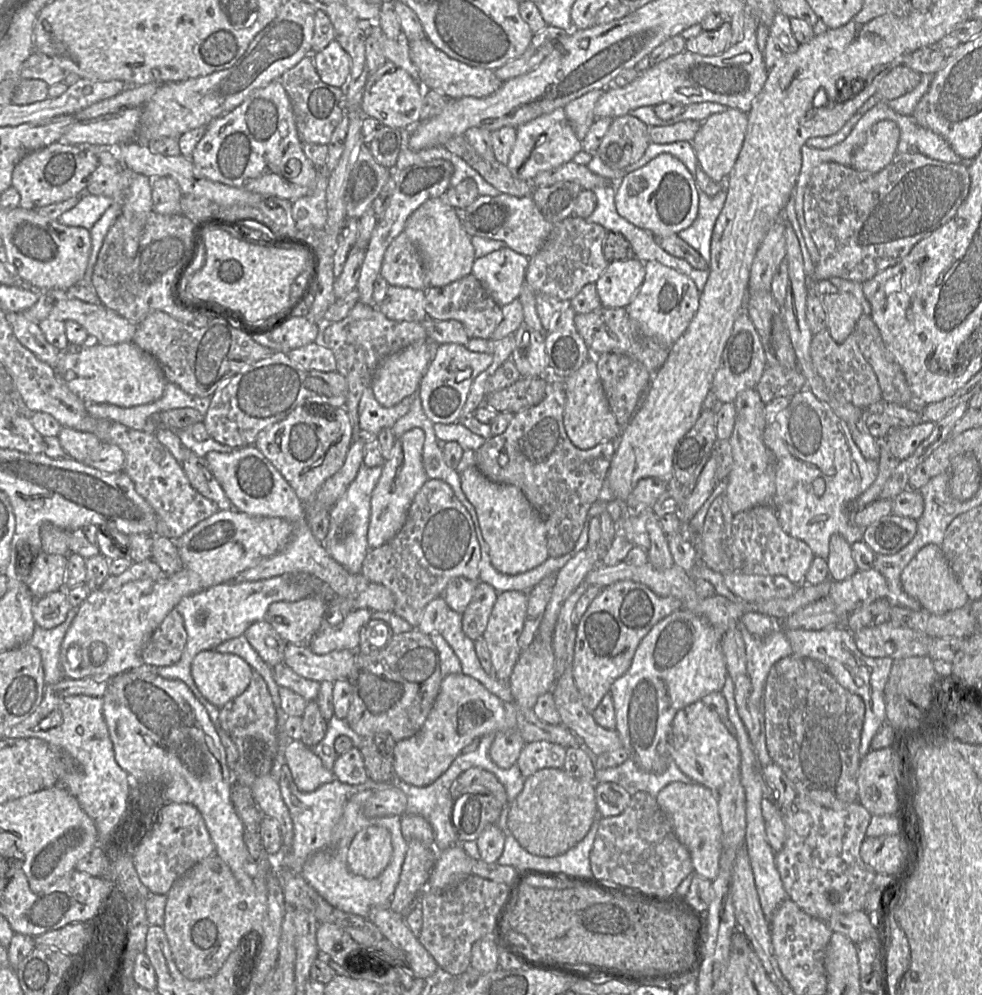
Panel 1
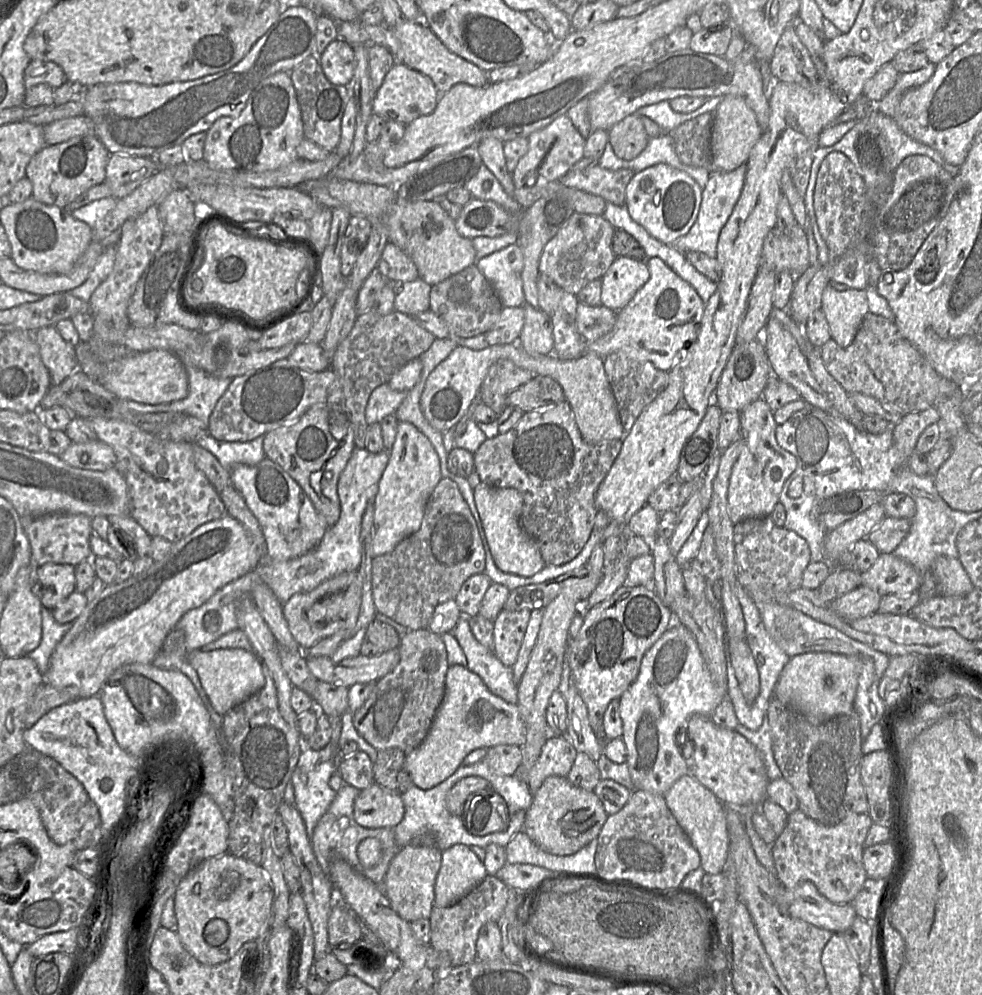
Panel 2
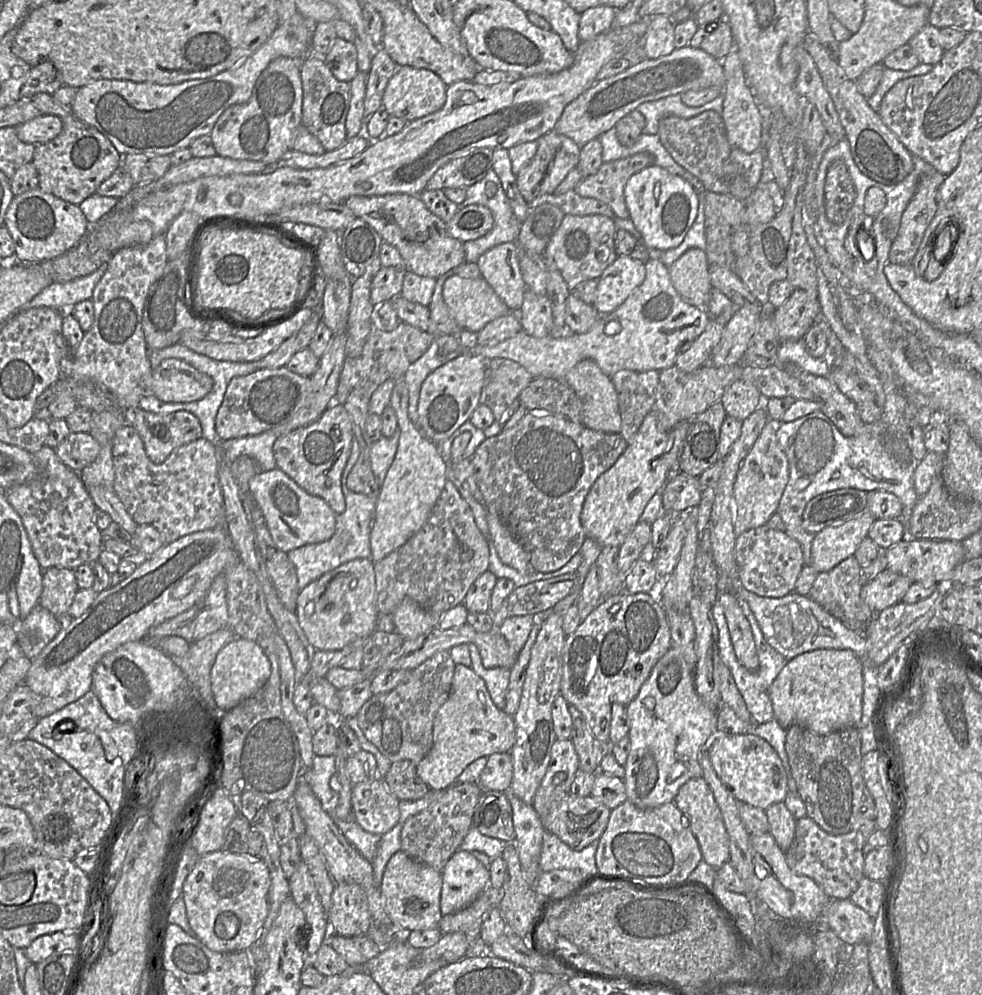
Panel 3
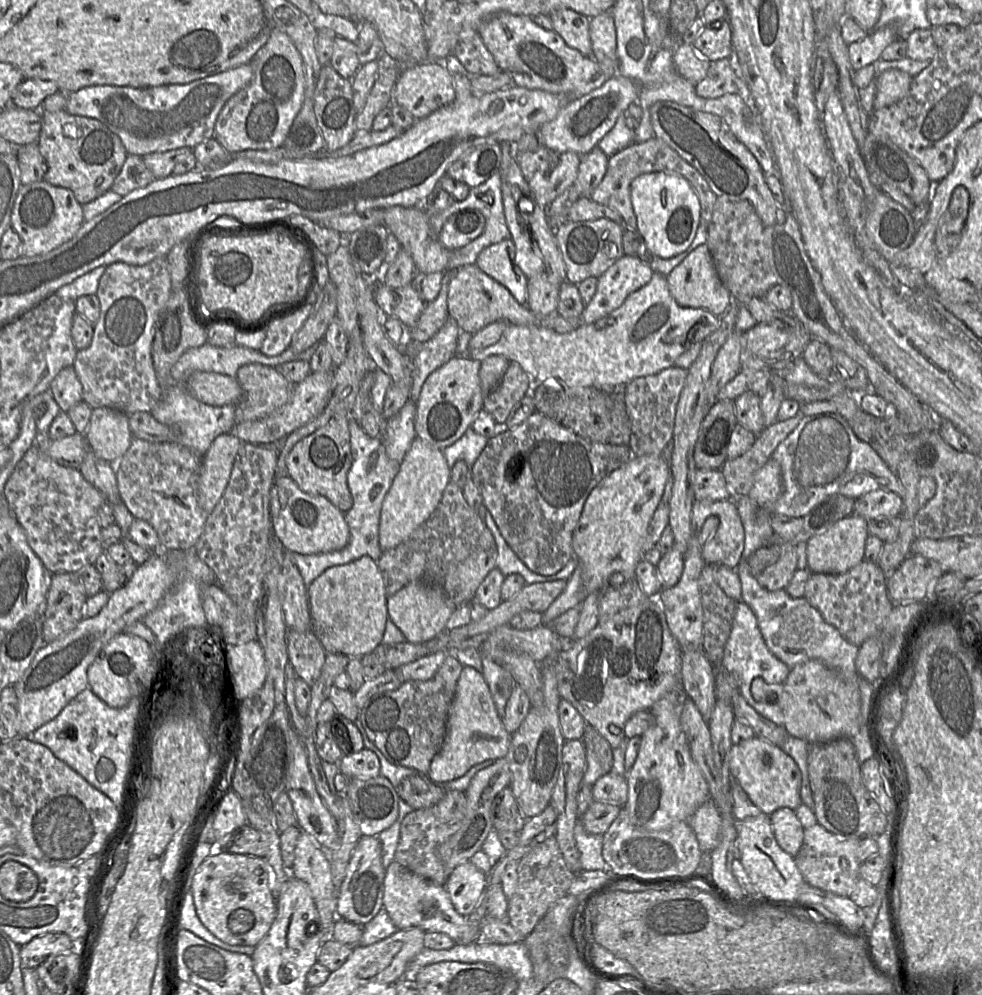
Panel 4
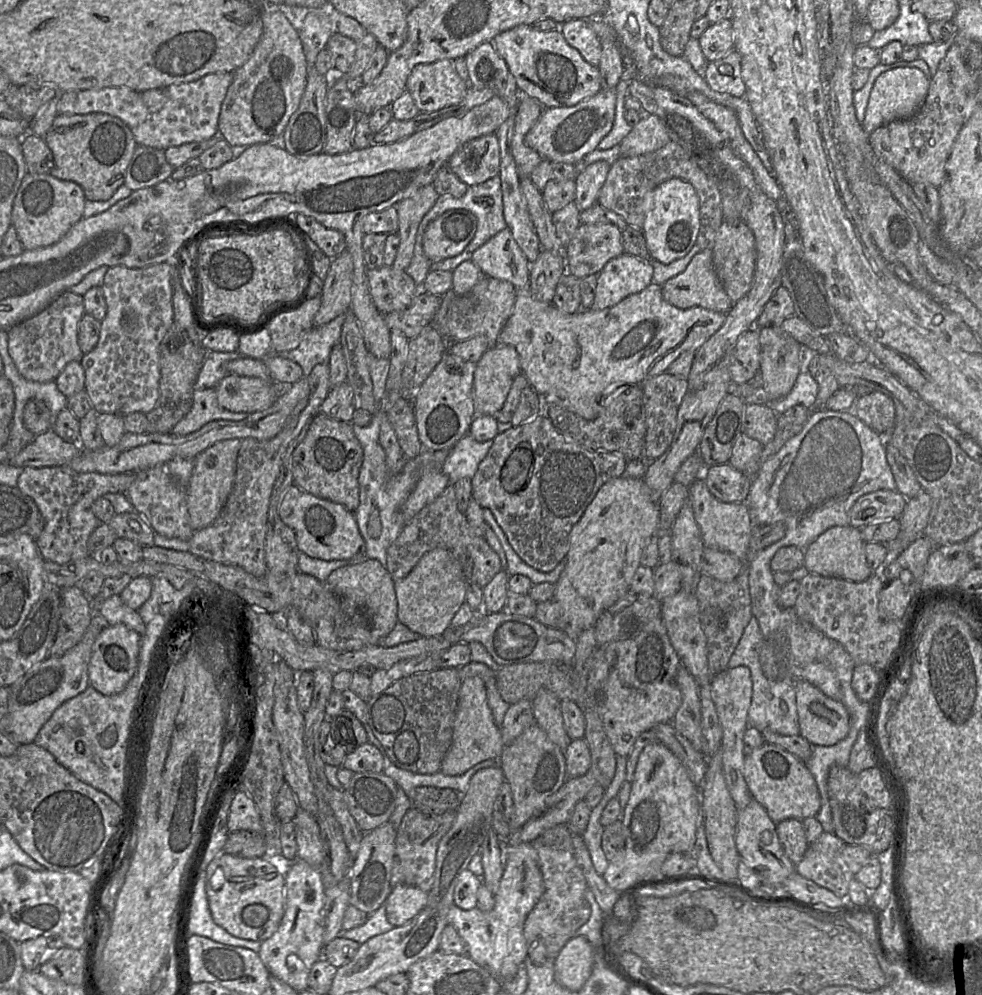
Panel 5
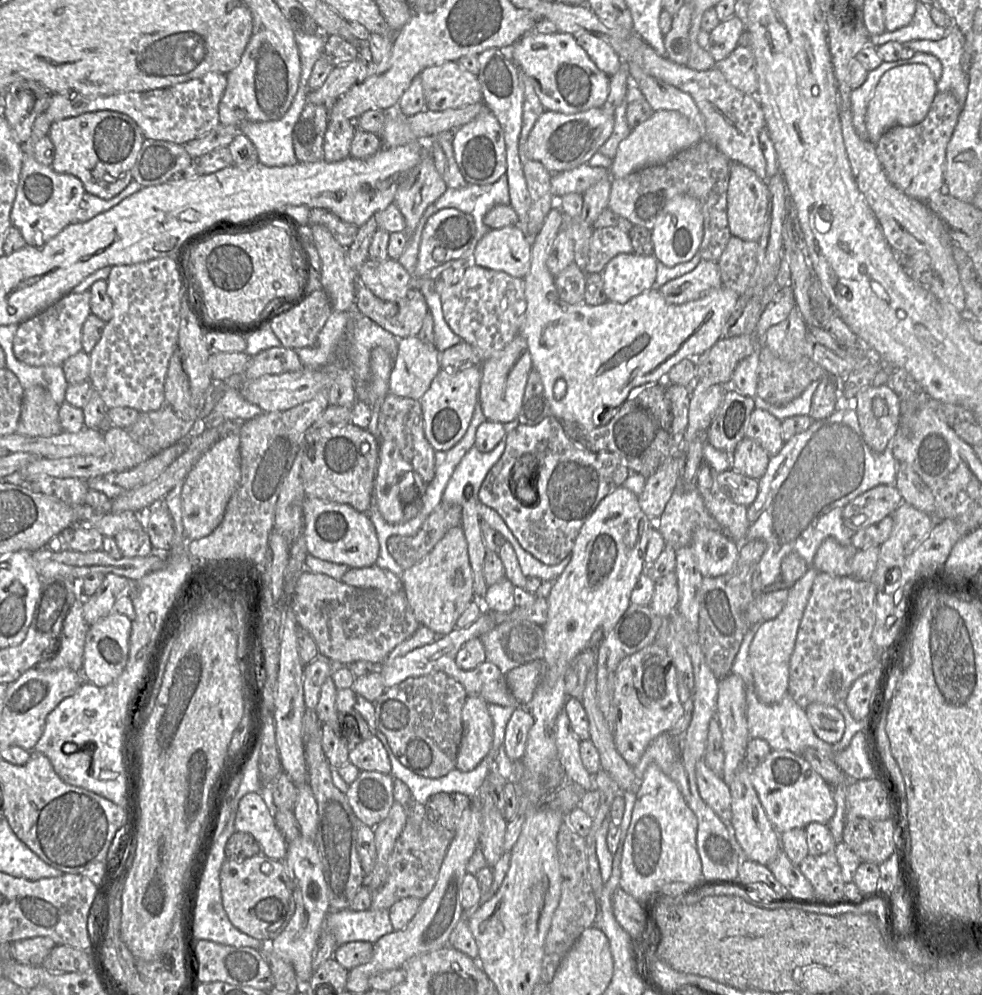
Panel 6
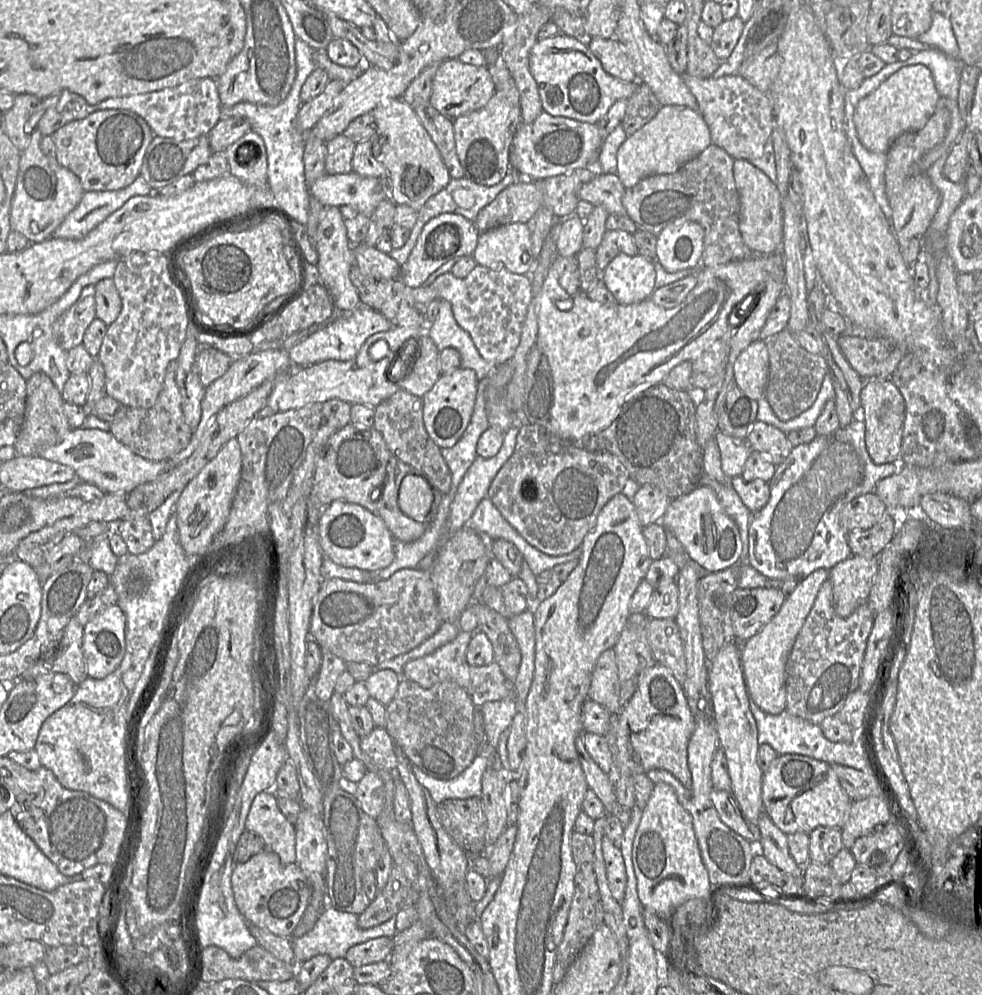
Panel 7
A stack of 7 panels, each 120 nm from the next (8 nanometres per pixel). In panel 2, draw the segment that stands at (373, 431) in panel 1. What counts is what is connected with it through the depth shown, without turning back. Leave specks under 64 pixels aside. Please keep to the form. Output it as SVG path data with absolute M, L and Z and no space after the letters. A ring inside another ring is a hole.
M387 383L374 389L365 409L367 424L381 423L386 416L394 415L407 393L393 390Z

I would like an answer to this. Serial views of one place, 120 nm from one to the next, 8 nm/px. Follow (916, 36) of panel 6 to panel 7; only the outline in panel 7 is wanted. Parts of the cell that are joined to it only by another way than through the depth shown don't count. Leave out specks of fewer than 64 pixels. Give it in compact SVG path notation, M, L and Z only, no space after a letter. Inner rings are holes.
M933 12L929 29L916 38L917 41L933 46L945 55L959 61L959 48L949 17Z

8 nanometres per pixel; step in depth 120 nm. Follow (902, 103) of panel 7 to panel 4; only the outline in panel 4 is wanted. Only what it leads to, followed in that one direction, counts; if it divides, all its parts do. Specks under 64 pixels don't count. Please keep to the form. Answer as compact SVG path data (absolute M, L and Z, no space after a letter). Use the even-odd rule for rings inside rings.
M892 68L884 71L878 78L874 110L890 106L901 100L909 91L912 76Z

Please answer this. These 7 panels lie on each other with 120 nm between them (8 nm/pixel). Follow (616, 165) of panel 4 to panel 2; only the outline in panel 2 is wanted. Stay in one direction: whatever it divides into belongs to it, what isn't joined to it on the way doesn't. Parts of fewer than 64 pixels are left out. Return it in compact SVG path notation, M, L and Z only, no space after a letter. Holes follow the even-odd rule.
M594 163L583 170L570 170L558 181L566 187L598 195L606 202L623 206L626 187L634 174L629 169L609 170Z

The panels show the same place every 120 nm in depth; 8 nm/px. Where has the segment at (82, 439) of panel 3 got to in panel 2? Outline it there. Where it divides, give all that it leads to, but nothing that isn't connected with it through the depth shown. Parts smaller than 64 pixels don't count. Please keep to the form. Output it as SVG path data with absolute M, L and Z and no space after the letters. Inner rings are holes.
M98 439L87 443L71 442L59 457L72 467L93 471L106 471L117 463L112 447Z

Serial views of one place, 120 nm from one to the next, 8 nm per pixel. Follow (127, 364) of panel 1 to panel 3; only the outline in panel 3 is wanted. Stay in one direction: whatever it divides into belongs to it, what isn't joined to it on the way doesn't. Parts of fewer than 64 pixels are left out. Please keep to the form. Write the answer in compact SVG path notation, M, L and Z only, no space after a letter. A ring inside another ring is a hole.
M168 358L163 360L152 371L150 395L166 403L186 403L204 398L213 387L213 379L186 363L183 360Z

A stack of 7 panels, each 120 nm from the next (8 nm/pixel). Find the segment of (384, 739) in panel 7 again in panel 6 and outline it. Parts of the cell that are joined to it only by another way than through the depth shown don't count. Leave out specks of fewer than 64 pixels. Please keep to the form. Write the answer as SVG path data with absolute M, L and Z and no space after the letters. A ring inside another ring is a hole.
M375 735L358 744L349 752L348 758L360 771L378 771L384 774L391 772L388 753Z

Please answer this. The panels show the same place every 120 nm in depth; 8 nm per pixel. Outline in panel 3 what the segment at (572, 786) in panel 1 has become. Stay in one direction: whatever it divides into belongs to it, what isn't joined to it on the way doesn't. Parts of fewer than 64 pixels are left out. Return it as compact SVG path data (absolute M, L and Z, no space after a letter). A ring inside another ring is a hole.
M569 793L560 801L552 801L550 811L541 821L547 832L557 836L571 849L581 851L599 840L607 827L610 813L611 810L592 795L578 797Z

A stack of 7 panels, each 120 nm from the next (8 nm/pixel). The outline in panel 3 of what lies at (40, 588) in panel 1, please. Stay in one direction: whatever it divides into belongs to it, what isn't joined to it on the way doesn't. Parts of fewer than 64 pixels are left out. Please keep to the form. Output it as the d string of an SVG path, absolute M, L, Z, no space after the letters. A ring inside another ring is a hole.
M68 568L46 569L43 571L42 584L39 603L56 617L66 619L79 589L74 570Z

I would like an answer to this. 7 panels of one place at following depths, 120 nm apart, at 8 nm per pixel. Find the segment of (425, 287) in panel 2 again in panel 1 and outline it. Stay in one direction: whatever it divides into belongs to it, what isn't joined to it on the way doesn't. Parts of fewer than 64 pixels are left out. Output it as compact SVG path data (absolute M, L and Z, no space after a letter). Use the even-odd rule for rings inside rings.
M389 285L384 300L376 306L390 320L422 323L427 317L425 299L425 290Z

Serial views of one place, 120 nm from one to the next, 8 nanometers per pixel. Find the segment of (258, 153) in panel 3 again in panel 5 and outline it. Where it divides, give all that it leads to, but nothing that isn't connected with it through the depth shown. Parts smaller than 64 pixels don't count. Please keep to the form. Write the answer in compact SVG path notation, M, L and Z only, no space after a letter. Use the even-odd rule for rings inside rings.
M266 5L262 9L263 33L250 58L240 68L233 72L233 81L228 88L222 102L218 118L218 135L226 140L235 149L244 149L248 146L261 143L275 143L284 133L284 130L294 112L298 109L307 83L307 62L303 53L302 43L297 30L292 26L278 6Z

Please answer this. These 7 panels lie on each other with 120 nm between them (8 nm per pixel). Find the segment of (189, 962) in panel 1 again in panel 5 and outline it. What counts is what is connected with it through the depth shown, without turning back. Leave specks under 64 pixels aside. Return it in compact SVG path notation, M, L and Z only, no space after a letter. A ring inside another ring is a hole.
M222 852L220 855L215 857L206 867L206 884L205 889L207 893L207 899L209 904L209 909L212 915L214 922L225 929L231 935L252 941L262 942L269 937L271 937L274 932L277 930L284 912L285 912L285 877L284 877L284 869L281 866L275 867L270 862L266 861L262 857L255 858L242 858L235 855L227 854Z

